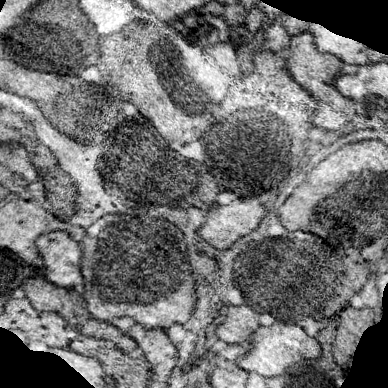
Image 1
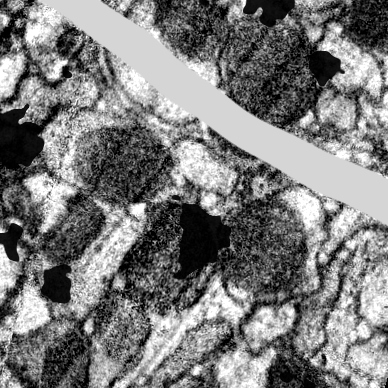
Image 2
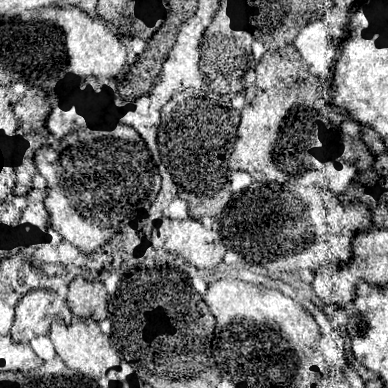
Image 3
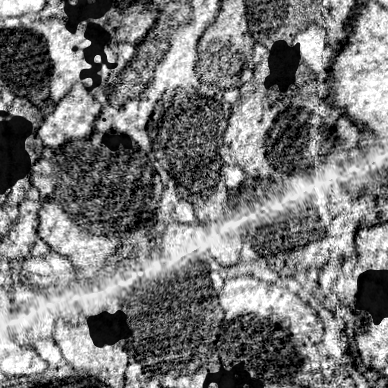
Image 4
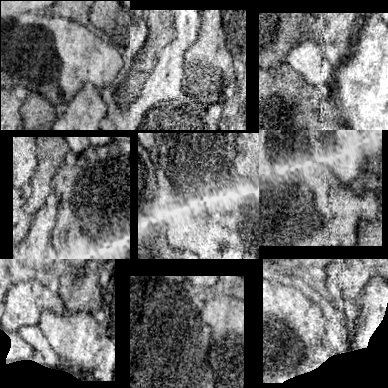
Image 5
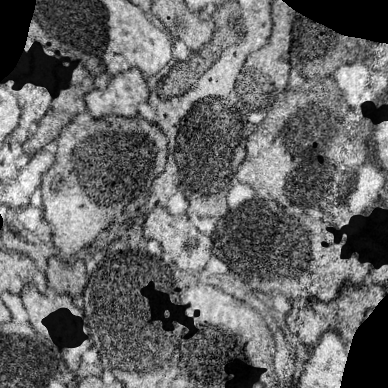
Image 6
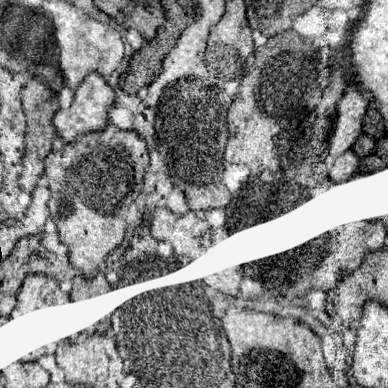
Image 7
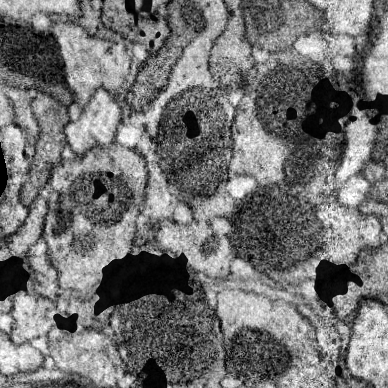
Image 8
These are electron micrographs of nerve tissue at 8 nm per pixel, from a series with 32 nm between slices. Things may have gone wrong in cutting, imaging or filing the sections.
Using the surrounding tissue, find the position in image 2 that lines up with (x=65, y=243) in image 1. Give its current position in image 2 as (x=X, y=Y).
(x=255, y=325)

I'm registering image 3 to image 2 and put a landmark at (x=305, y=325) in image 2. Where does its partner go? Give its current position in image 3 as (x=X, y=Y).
(x=35, y=116)

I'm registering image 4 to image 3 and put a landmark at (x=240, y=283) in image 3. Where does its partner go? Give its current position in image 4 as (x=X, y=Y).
(x=251, y=277)

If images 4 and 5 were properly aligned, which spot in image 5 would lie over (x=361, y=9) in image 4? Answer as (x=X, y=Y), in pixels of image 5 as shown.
(x=360, y=20)

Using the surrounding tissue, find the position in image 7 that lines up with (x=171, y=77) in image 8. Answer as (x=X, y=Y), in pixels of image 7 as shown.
(x=167, y=65)

